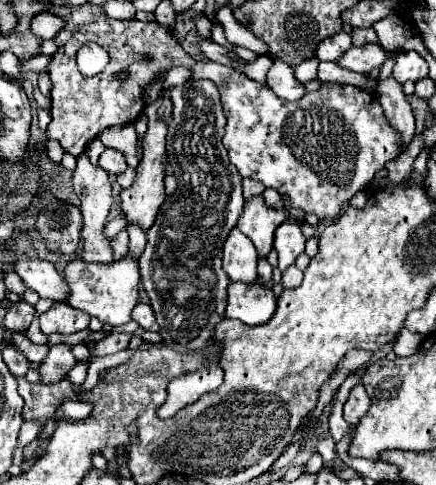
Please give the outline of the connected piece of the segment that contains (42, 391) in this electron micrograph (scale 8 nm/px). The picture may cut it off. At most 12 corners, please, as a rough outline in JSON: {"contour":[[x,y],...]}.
{"contour":[[18,379],[24,421],[42,425],[64,399],[76,399],[72,383]]}

